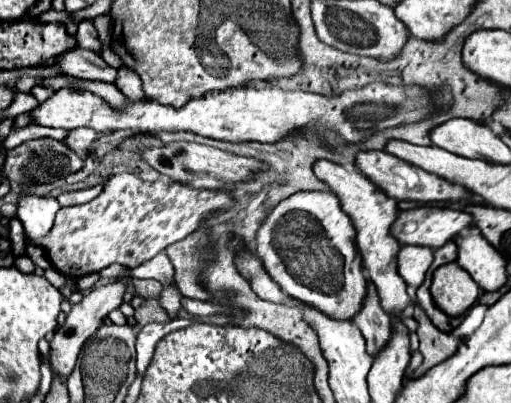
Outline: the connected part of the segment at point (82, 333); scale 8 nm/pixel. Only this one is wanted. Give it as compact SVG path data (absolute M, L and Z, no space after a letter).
M121 279L113 285L105 285L99 289L93 289L91 293L87 293L83 297L81 303L73 305L73 309L67 315L67 321L61 329L55 331L55 337L51 341L51 363L53 363L53 373L71 373L75 367L75 361L79 357L79 351L83 347L83 343L103 325L103 319L109 315L109 311L117 309L123 301L123 293L125 293L125 285L121 283Z

